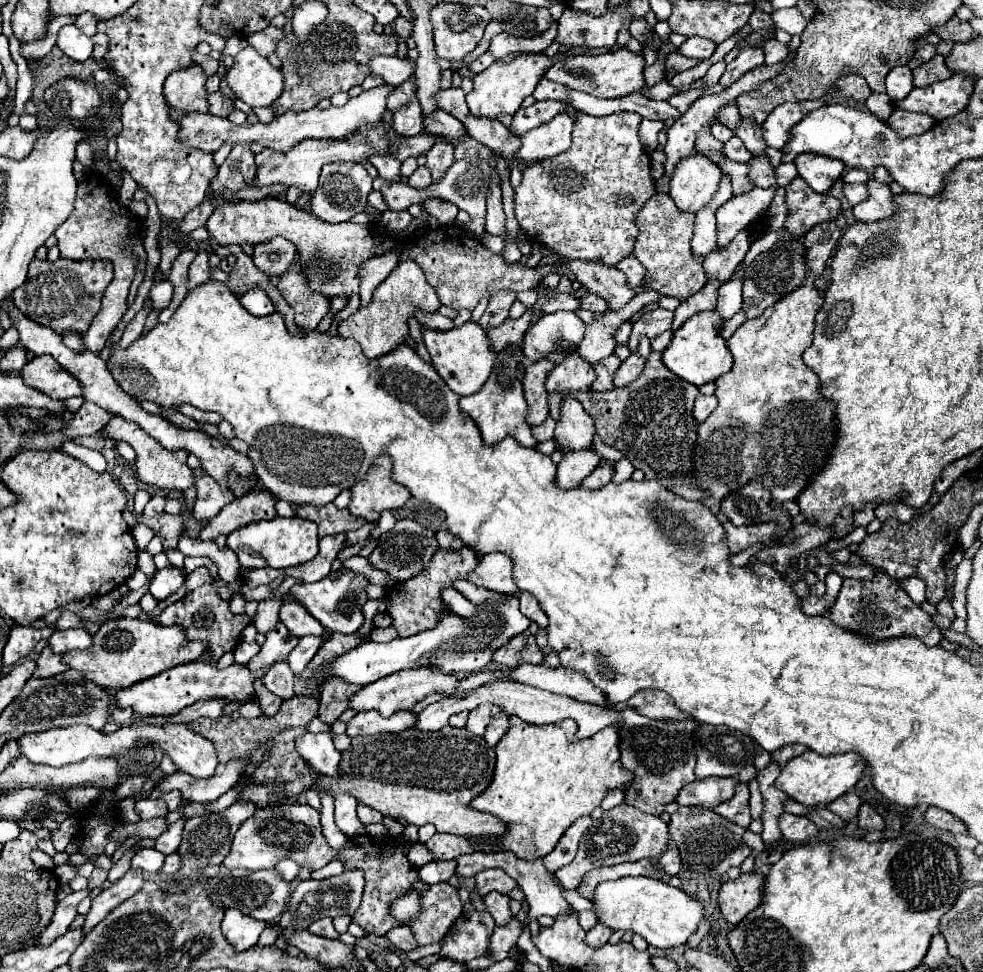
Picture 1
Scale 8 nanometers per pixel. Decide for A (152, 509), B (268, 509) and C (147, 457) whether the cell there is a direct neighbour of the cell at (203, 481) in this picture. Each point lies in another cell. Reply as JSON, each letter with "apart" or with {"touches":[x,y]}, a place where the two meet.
{"A":"apart","B":{"touches":[220,510]},"C":{"touches":[192,477]}}

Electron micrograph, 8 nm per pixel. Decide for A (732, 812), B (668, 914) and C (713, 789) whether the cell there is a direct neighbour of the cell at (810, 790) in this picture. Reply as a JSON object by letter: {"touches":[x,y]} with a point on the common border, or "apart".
{"A":"apart","B":"apart","C":"apart"}

